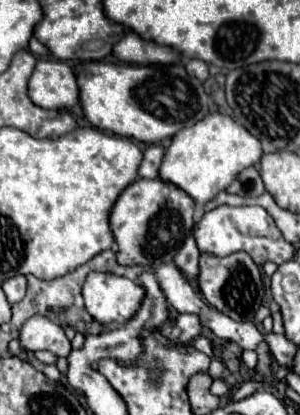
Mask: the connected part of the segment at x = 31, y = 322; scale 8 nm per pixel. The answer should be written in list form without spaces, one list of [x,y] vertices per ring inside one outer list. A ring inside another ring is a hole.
[[[33,315],[25,321],[19,333],[19,343],[29,351],[47,349],[57,357],[67,357],[71,351],[71,343],[63,327],[45,315]]]

